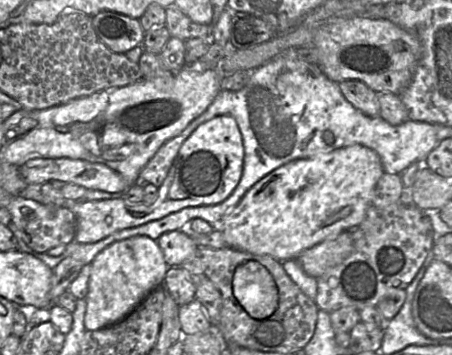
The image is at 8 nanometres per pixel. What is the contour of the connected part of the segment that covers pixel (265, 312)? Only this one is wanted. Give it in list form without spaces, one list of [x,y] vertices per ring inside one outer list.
[[[248,261],[236,268],[232,289],[236,300],[253,319],[267,319],[277,309],[277,285],[257,262]]]

